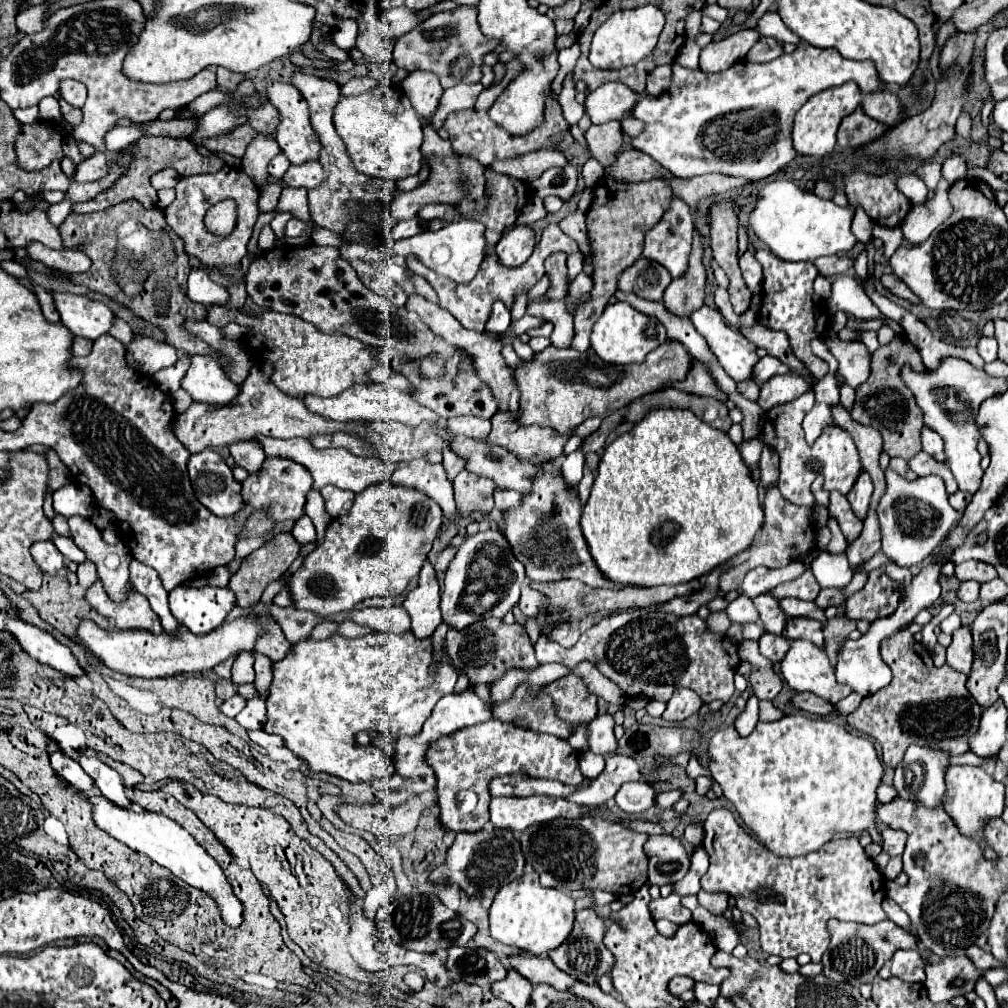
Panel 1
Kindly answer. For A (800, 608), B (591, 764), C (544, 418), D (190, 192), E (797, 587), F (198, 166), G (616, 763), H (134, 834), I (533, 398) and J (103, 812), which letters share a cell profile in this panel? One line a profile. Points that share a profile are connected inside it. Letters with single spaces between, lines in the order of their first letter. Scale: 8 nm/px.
A
B
C I
D
E
F
G
H J

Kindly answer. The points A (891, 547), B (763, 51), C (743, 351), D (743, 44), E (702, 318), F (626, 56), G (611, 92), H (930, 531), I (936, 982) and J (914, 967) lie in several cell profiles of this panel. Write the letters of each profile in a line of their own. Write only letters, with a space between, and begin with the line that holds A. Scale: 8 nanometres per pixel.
A H
B
C E
D
F
G
I
J

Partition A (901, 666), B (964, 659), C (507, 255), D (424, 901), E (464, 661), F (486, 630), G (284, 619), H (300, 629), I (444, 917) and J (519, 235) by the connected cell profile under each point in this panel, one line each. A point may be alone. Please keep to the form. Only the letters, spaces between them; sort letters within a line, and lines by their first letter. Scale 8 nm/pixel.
A
B
C J
D I
E F
G H

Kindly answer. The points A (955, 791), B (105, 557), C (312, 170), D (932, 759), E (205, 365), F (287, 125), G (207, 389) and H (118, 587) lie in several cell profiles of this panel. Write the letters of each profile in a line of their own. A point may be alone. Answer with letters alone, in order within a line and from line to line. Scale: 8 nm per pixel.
A
B H
C
D
E G
F

